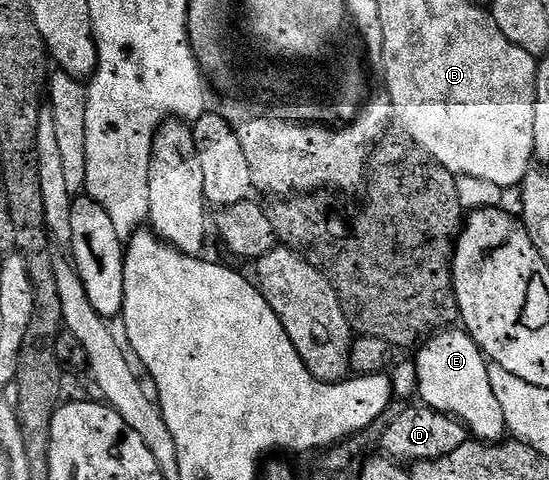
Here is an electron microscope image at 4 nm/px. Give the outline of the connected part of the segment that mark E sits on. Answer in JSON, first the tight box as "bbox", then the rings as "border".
{"bbox":[416,330,507,441],"border":[[[442,330],[416,349],[420,403],[426,408],[434,408],[436,412],[450,413],[468,428],[474,441],[500,441],[507,429],[503,410],[495,399],[495,390],[491,390],[487,357],[468,332],[453,331],[457,330]]]}

